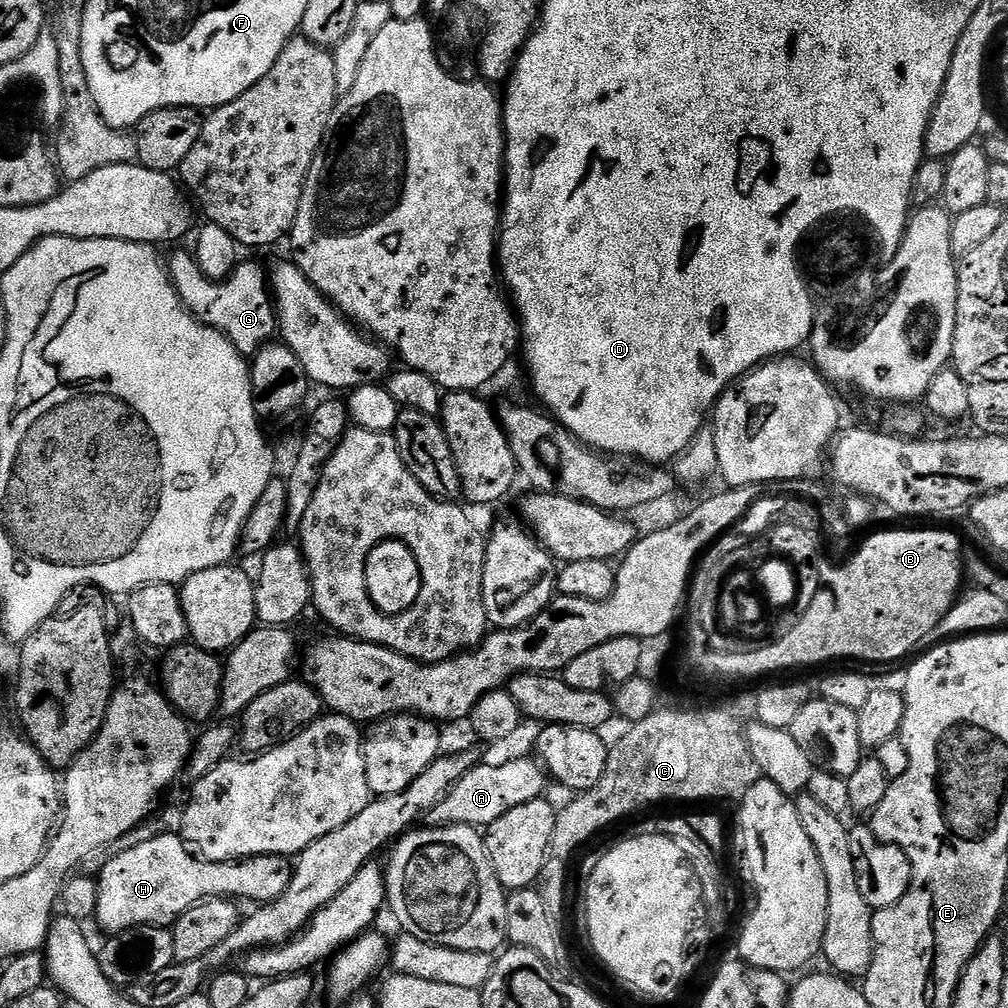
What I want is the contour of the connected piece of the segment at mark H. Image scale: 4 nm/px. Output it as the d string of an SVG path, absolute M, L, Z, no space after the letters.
M179 835L144 838L132 849L111 858L101 870L96 880L98 902L94 920L108 934L123 934L127 928L135 930L141 924L171 926L188 908L206 900L208 892L217 898L253 900L251 903L256 906L269 904L286 894L293 867L287 856L250 856L247 860L215 864L191 851Z

